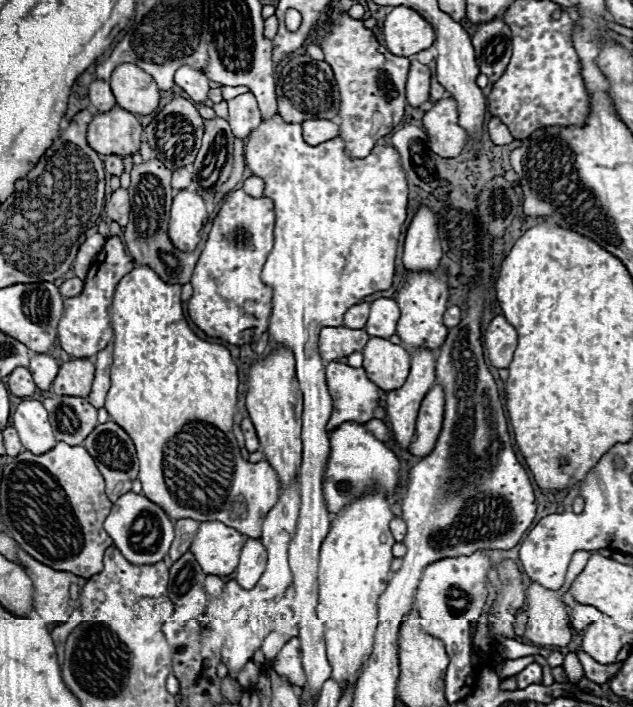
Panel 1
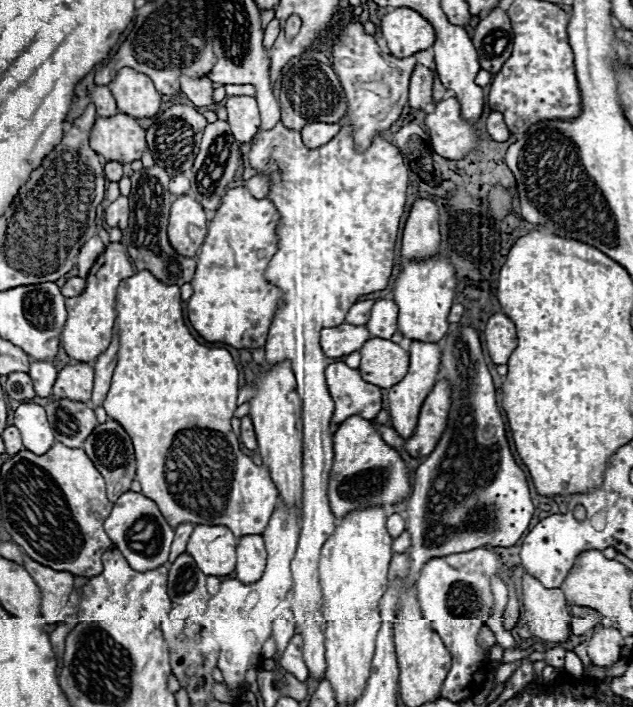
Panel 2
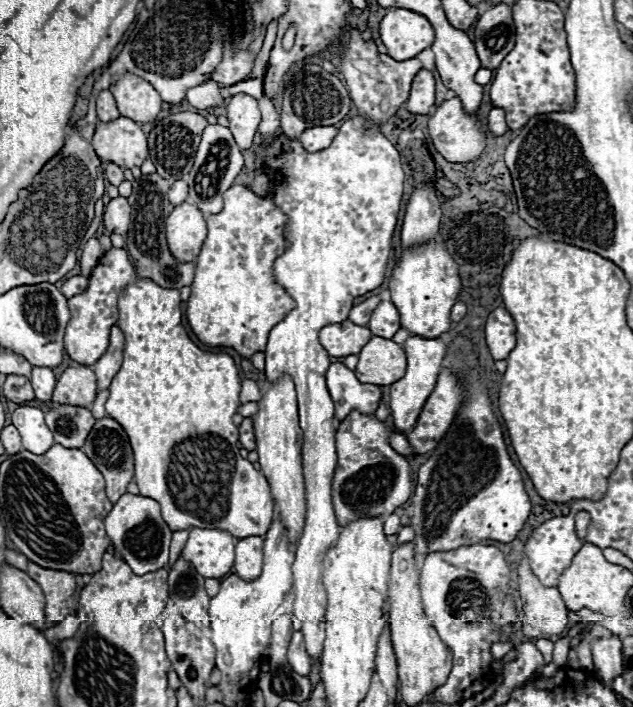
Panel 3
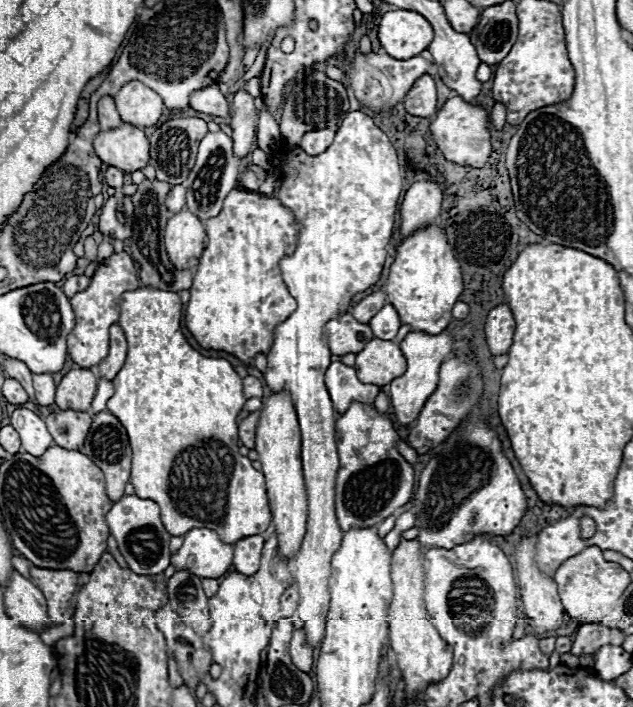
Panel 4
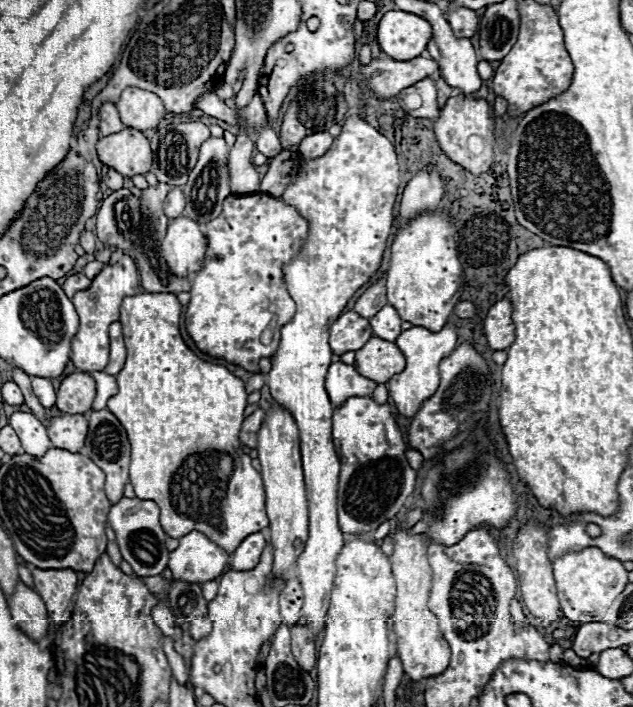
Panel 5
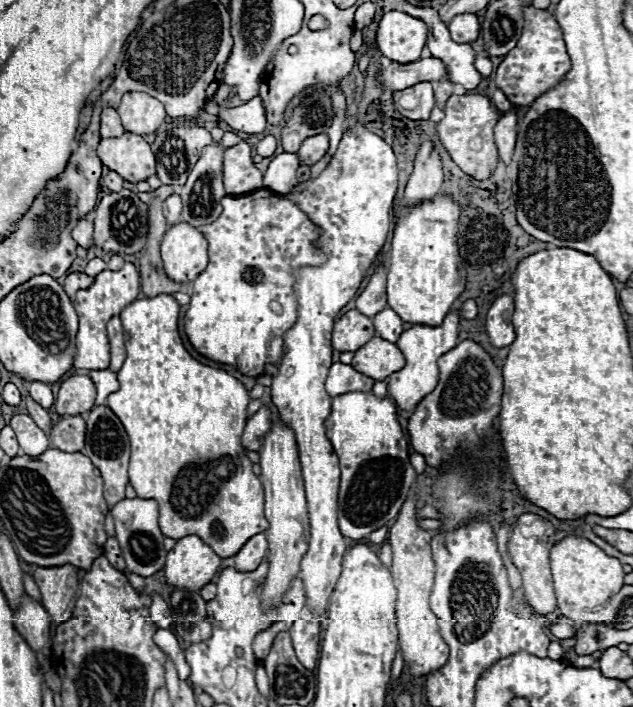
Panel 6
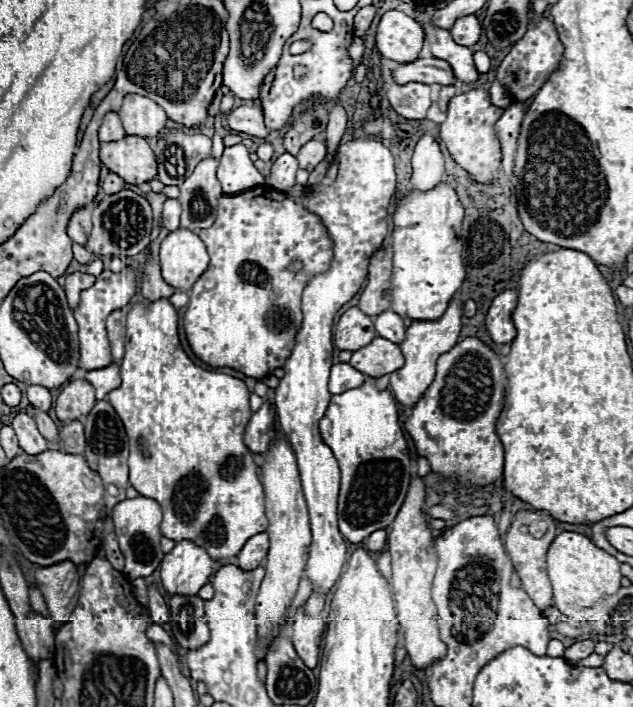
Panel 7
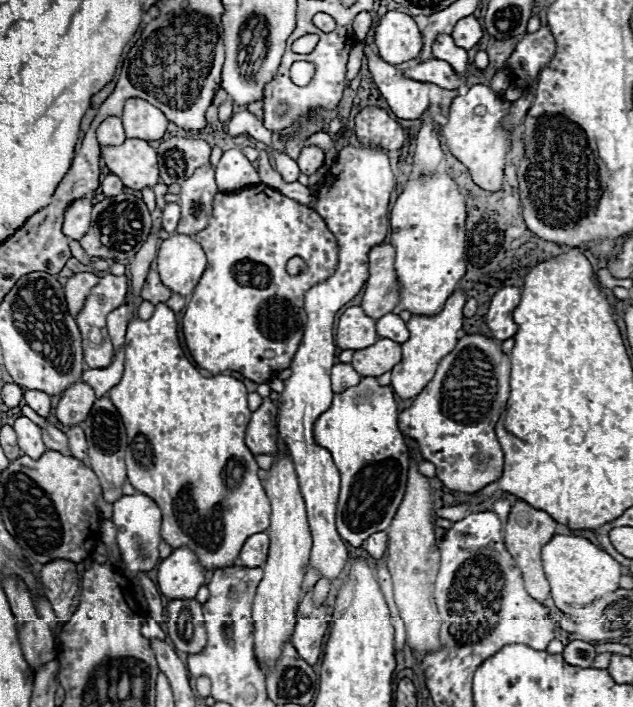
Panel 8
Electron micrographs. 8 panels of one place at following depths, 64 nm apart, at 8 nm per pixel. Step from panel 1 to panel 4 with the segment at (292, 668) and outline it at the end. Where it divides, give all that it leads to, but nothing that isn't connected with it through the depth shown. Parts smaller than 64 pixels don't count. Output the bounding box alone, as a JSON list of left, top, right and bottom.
[290,630,314,672]

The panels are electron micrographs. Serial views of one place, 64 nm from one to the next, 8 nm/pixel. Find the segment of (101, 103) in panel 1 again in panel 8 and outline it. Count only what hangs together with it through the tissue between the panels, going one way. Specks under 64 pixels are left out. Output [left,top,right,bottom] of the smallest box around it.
[96,116,126,146]

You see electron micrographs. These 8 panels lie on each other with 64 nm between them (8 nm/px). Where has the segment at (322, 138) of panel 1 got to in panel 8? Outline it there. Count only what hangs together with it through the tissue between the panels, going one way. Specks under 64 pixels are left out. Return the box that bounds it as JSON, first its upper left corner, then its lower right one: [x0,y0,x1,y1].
[296,146,324,176]

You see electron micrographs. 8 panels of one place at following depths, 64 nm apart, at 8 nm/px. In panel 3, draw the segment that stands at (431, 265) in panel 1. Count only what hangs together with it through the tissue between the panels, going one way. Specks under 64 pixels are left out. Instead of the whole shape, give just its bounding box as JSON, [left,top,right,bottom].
[402,186,440,248]

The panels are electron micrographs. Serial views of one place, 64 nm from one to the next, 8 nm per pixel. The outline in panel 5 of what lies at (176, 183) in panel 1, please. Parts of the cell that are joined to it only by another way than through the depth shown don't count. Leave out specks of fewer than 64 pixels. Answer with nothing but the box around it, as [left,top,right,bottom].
[164,188,184,220]

